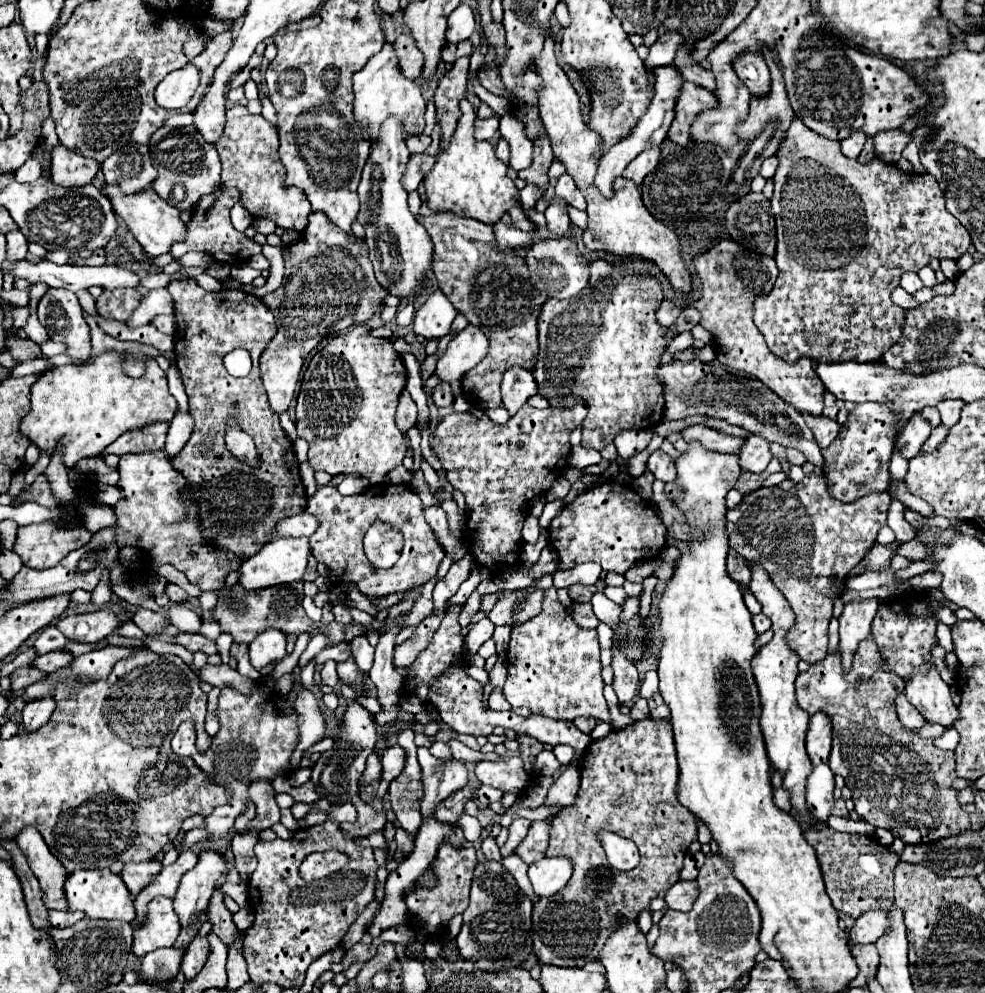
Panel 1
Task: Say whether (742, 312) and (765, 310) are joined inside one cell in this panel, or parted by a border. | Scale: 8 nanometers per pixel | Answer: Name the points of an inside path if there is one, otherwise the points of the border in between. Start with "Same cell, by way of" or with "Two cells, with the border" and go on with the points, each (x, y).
Two cells, with the border (774, 257), (779, 273), (772, 292), (760, 295), (756, 299), (753, 320), (760, 333), (764, 335), (770, 351), (787, 361)

